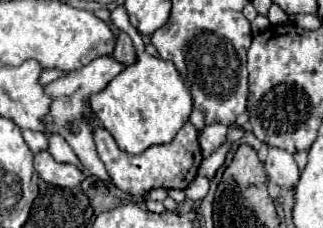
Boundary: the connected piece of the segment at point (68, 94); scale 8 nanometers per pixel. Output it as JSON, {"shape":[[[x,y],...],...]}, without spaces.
{"shape":[[[101,56],[101,58],[95,58],[91,64],[83,66],[81,70],[67,72],[65,76],[61,76],[61,78],[57,78],[51,84],[45,86],[45,92],[53,98],[49,114],[43,118],[45,136],[53,136],[53,134],[63,136],[67,140],[67,144],[79,156],[85,172],[89,176],[95,176],[101,184],[107,184],[109,174],[107,174],[103,162],[97,158],[97,150],[95,150],[95,142],[93,142],[93,130],[97,126],[97,116],[95,116],[95,112],[89,106],[89,98],[93,94],[101,92],[121,70],[123,70],[123,64],[119,64],[111,56]]]}

